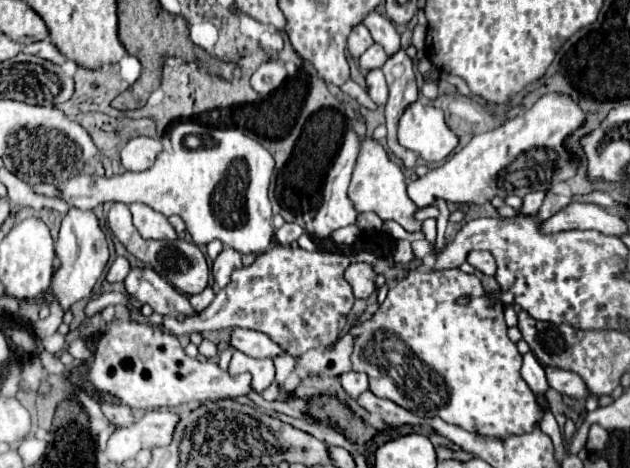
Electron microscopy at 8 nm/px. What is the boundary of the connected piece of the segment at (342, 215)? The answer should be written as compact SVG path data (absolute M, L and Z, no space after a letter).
M348 127L348 133L346 133L346 139L344 139L344 145L338 153L338 159L334 161L330 173L328 173L328 179L326 179L326 187L324 187L324 201L322 201L322 207L318 209L318 215L312 219L308 231L310 235L314 235L316 239L332 239L332 233L340 227L346 227L346 225L352 225L356 221L356 215L358 211L352 207L350 199L346 197L346 189L348 189L348 183L350 183L350 175L352 175L352 169L356 165L356 157L358 157L358 137L356 133L352 131L352 127Z

